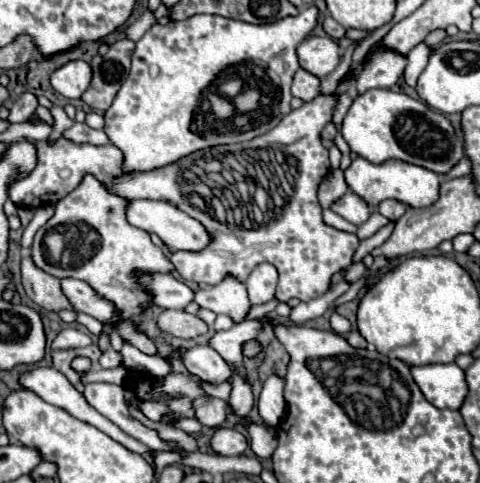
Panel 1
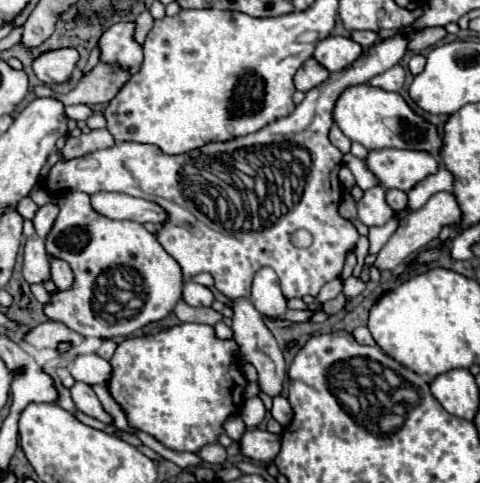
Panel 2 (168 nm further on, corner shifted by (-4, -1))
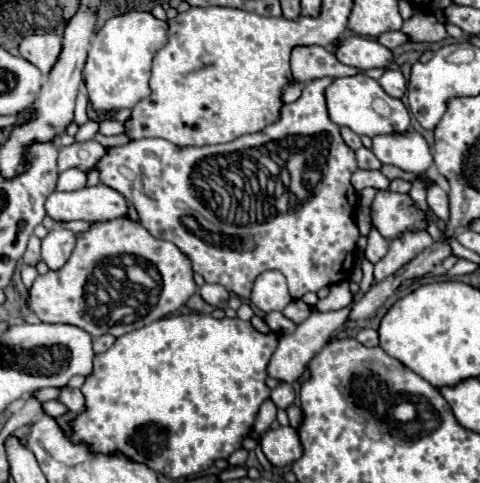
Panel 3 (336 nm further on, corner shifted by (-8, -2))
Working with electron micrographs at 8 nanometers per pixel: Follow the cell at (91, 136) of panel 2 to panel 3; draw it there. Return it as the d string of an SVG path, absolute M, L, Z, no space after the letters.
M88 140L88 142L74 142L72 146L60 148L58 154L58 168L60 170L68 170L68 168L80 168L80 170L90 170L94 168L100 158L106 154L106 148L102 144L98 144L96 140Z

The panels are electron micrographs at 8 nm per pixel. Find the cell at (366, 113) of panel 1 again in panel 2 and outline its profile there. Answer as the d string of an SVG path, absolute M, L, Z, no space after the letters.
M368 83L348 87L340 95L334 107L334 121L346 137L350 137L356 143L362 143L368 151L396 147L410 151L440 153L442 147L442 133L438 131L438 127L428 123L416 111L412 111L402 95L378 87L370 87Z

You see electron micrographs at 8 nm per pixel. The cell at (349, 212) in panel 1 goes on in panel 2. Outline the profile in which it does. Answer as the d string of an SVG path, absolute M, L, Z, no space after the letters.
M372 187L368 191L364 191L362 199L356 203L358 215L356 219L360 223L364 223L366 227L374 227L374 225L384 225L388 219L392 219L394 211L388 207L386 199L384 199L384 189L382 187Z

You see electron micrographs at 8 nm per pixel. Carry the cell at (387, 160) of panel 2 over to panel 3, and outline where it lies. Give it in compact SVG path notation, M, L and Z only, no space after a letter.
M412 128L408 132L374 136L372 152L382 164L392 164L412 174L422 174L434 164L426 140Z

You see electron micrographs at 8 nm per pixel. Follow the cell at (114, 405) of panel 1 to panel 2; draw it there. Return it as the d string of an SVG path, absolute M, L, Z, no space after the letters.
M76 383L70 391L72 391L72 397L74 397L76 407L78 407L82 413L86 413L86 415L90 415L90 417L94 417L94 419L98 419L98 421L102 421L102 423L112 423L112 421L114 421L112 415L108 415L108 413L104 411L102 403L98 401L98 397L96 397L96 393L94 393L94 389L92 389L90 385L86 385L86 383Z

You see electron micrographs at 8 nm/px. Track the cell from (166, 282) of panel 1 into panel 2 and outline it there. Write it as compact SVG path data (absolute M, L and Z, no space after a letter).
M186 281L186 283L184 283L182 299L184 299L190 307L208 307L208 305L214 301L212 291L206 289L204 285L194 283L194 281Z

